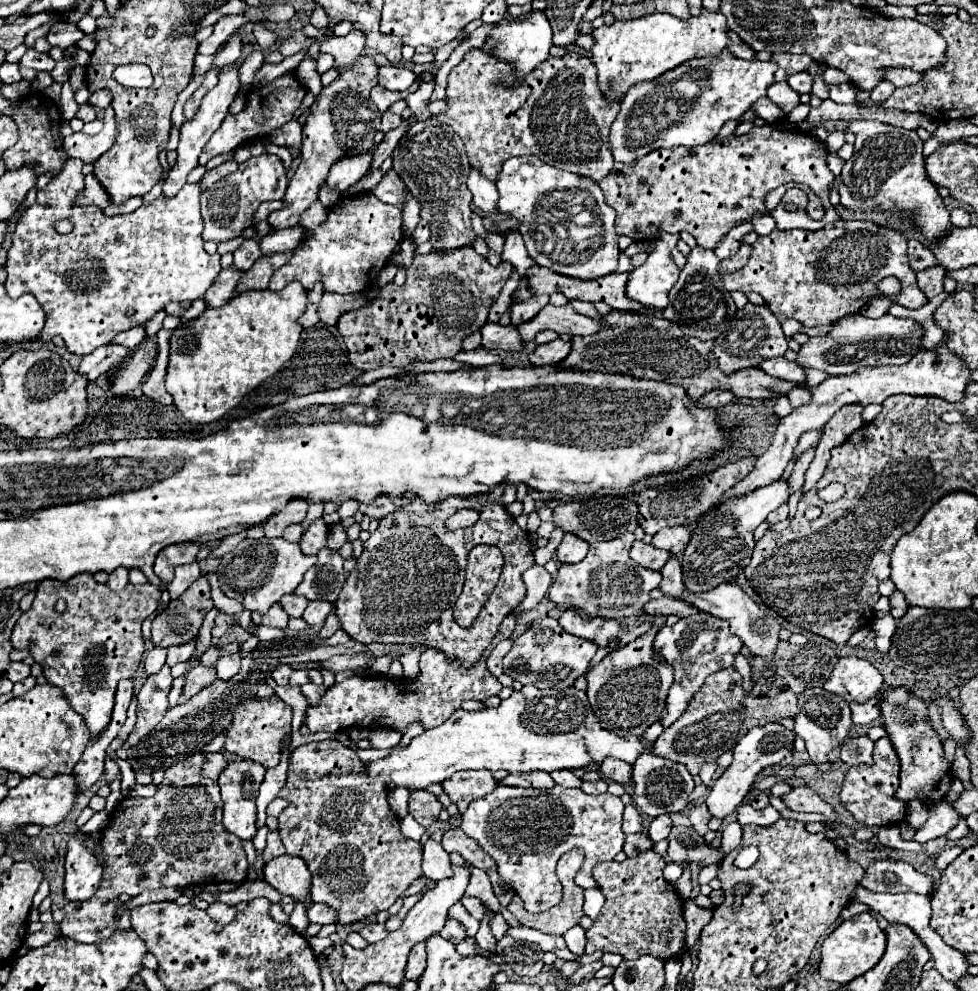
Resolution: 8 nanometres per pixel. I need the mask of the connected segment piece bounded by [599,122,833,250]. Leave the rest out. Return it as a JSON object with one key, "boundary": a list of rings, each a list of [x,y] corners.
{"boundary":[[[787,122],[765,124],[761,128],[753,128],[749,134],[737,136],[729,134],[725,140],[709,140],[703,146],[695,148],[675,148],[675,150],[655,150],[633,166],[625,166],[615,162],[611,174],[599,182],[605,202],[617,212],[615,230],[617,234],[629,236],[635,242],[657,240],[659,234],[693,234],[697,244],[707,250],[715,250],[725,234],[743,222],[745,218],[753,218],[755,214],[763,214],[765,196],[787,182],[807,184],[823,204],[829,204],[829,186],[833,182],[833,172],[827,166],[827,146],[811,134],[803,134],[795,130],[795,126]]]}

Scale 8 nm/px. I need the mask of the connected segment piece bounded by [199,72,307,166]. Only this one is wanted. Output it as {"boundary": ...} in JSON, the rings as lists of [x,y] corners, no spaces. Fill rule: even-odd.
{"boundary":[[[287,72],[283,76],[279,76],[275,82],[273,82],[273,92],[269,92],[271,86],[263,86],[259,90],[255,90],[249,100],[247,100],[247,108],[243,112],[239,112],[237,116],[227,116],[223,120],[223,124],[219,126],[219,130],[211,136],[211,140],[205,144],[201,156],[199,156],[199,164],[205,166],[213,156],[219,156],[219,154],[227,154],[227,152],[233,152],[237,146],[241,146],[243,142],[247,140],[259,140],[267,134],[271,134],[273,130],[281,128],[285,122],[293,120],[293,112],[299,108],[299,104],[303,102],[305,98],[305,88],[295,80],[293,72]]]}

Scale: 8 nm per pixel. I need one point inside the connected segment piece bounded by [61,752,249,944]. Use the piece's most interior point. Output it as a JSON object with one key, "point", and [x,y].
{"point":[176,838]}

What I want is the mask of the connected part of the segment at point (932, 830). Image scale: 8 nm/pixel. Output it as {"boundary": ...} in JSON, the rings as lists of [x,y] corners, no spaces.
{"boundary":[[[941,800],[939,804],[931,806],[929,820],[923,824],[921,830],[915,832],[913,840],[927,842],[927,840],[933,840],[933,836],[947,834],[951,828],[957,826],[959,820],[961,820],[961,814],[957,814],[957,810],[953,810],[953,804],[949,804],[947,800]]]}

